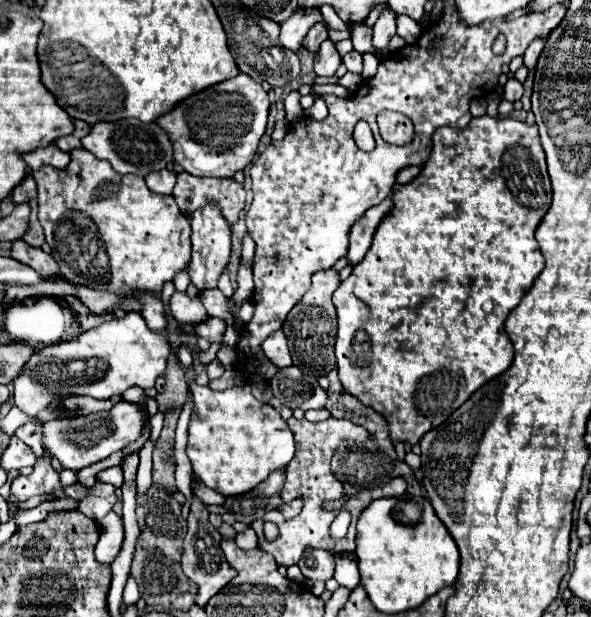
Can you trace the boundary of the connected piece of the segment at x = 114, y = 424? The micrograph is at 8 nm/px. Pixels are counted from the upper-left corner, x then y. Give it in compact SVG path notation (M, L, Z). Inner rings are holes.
M119 401L109 411L91 413L91 415L77 417L71 421L45 423L43 447L49 449L49 453L53 457L57 457L63 467L67 467L71 471L79 471L81 467L101 461L101 459L109 457L111 453L117 453L117 451L125 449L127 445L135 443L143 435L147 421L149 421L149 413L145 407L141 407L139 403ZM49 425L53 425L53 427L49 427Z

